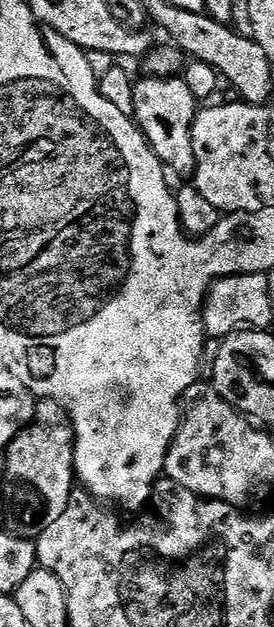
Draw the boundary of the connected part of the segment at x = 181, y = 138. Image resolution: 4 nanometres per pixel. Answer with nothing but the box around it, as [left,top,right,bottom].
[133,77,196,177]

